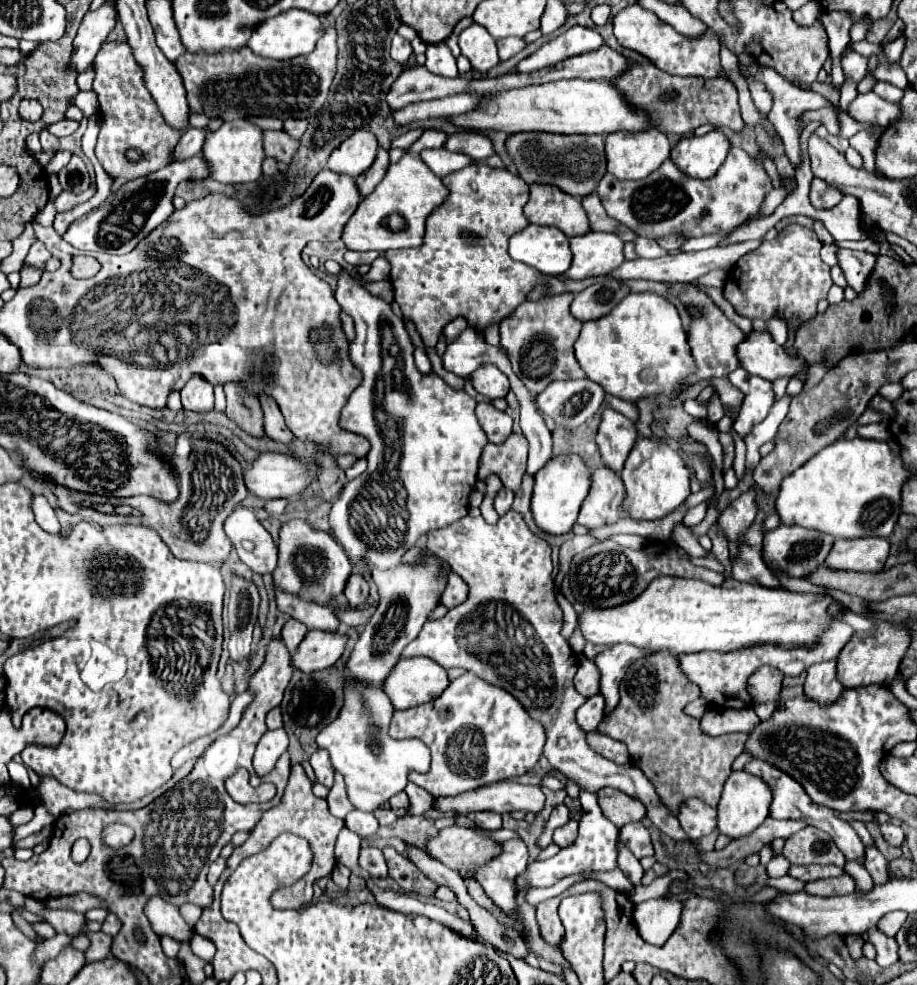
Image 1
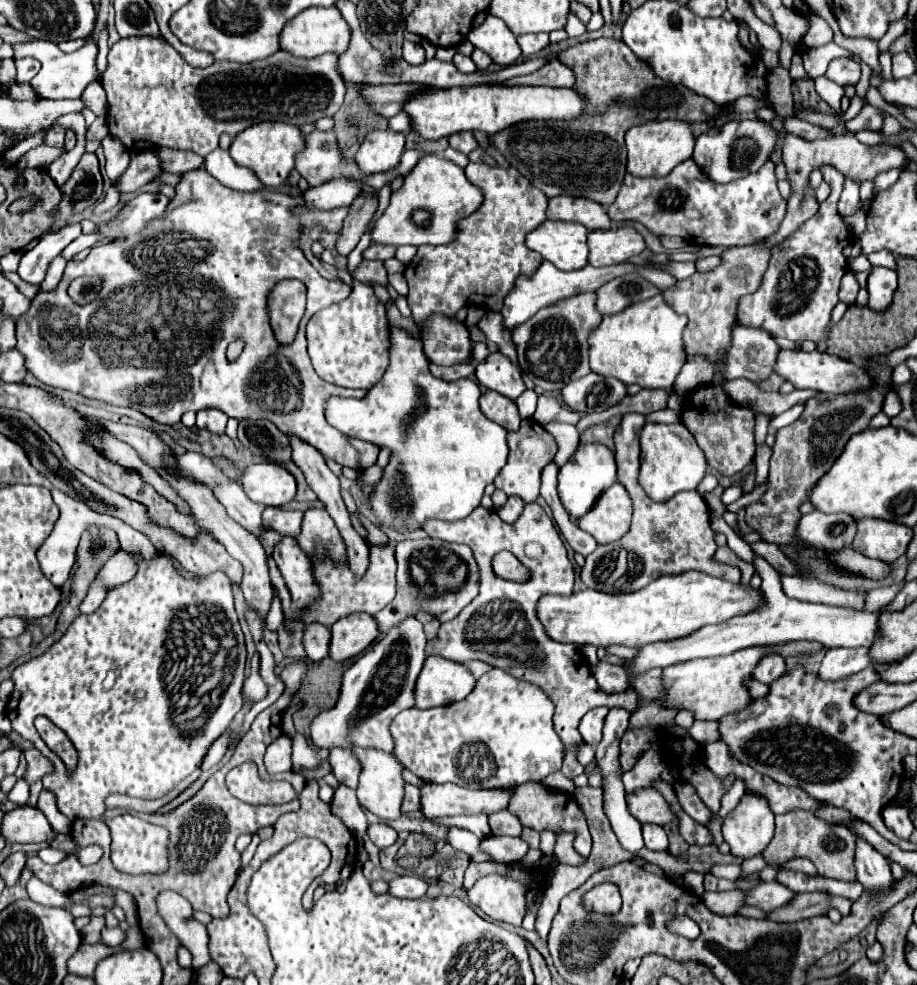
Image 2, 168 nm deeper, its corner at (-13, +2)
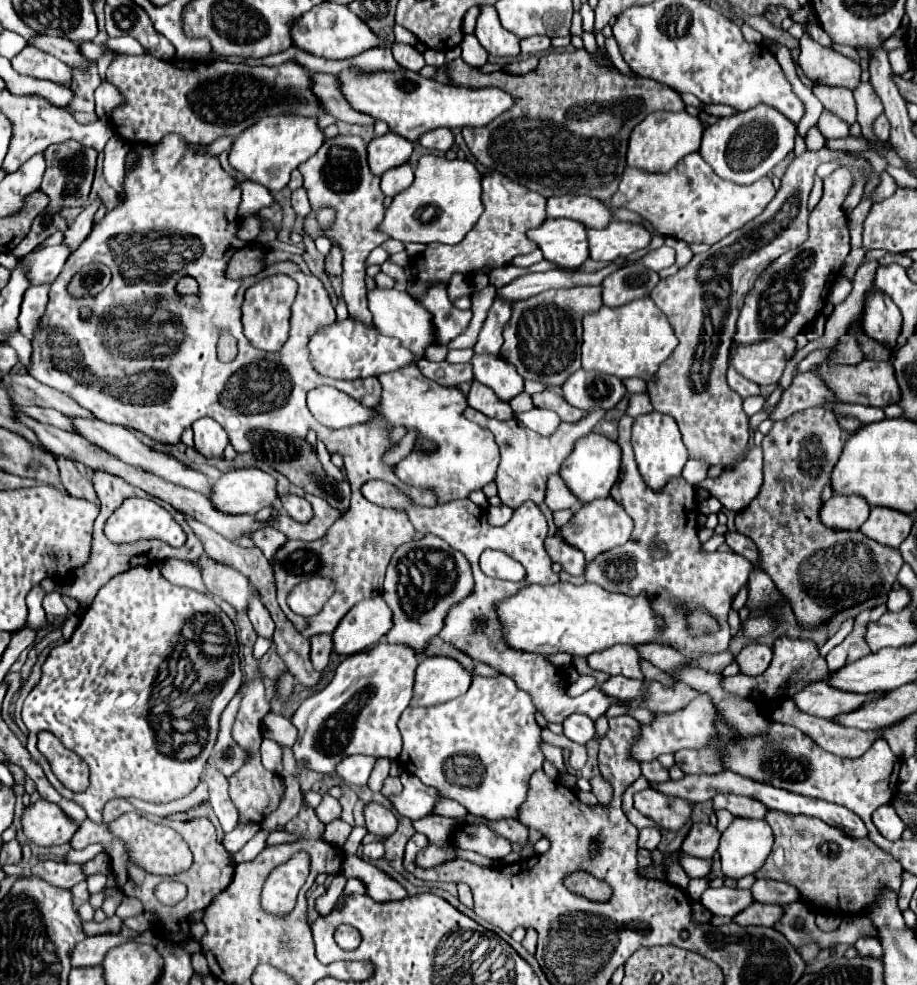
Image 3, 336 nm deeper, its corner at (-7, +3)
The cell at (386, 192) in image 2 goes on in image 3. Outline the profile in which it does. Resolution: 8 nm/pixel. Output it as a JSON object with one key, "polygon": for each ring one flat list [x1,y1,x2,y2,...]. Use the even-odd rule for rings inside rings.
{"polygon":[[352,319,336,321,334,325,322,329,318,335,314,335,310,339,308,347,310,347,310,353,312,353,310,361,316,367,316,371,320,371,322,375,336,377,336,379,362,379,362,377,370,377,370,375,382,375,382,373,388,373,388,371,398,371,398,369,402,369,406,365,418,363,416,355,412,351,408,351,406,347,402,347,398,339,380,335,378,329,370,329,364,323,354,323]]}

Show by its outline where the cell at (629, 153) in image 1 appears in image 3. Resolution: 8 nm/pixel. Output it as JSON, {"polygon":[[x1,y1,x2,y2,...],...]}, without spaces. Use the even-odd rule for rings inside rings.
{"polygon":[[654,111,630,135,628,167,638,167,648,173,668,173,682,157,700,149,702,133,702,121,686,111]]}

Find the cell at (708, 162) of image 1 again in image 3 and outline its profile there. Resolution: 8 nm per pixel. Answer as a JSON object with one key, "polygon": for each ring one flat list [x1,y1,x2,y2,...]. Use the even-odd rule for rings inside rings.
{"polygon":[[760,103,744,113,722,117,714,125,704,129,700,153,718,177,740,185,748,185,768,175,788,153,792,153,794,141,796,125,774,107],[756,125,760,125,760,129,756,129],[746,143,750,143,750,147,746,147]]}

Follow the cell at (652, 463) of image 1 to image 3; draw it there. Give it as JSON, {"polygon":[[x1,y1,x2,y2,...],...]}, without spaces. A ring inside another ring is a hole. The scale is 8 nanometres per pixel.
{"polygon":[[658,411,638,415,634,419,632,447,636,453,636,463,640,467,640,473,654,491,660,491,672,477,678,477,682,473,682,467,688,461,688,451,686,451,686,445,682,443,678,425,674,423,674,419,670,415,664,415]]}

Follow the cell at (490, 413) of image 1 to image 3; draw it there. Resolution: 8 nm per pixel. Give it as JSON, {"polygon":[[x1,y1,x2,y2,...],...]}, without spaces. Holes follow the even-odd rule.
{"polygon":[[472,381,472,387,466,395,466,401,468,401,470,407,474,407,476,411,480,411,488,417,494,417,494,419,500,419,500,421,514,417,512,407,506,401,500,401,490,387,484,387,478,381]]}

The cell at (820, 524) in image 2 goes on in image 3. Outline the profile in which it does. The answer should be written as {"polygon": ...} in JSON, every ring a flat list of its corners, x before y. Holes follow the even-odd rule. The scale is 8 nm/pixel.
{"polygon":[[834,495,824,503,820,519,830,529,852,531,860,529,860,525,868,519,868,513,870,505,860,495]]}

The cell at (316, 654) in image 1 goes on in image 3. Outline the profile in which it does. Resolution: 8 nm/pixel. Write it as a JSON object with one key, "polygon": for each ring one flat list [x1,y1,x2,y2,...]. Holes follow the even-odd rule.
{"polygon":[[378,595,354,605,332,633,334,649,340,655,360,653,376,645,392,629,392,611]]}

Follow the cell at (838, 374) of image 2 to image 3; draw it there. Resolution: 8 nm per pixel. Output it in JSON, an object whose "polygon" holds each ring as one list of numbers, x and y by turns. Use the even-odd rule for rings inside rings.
{"polygon":[[866,359,858,367,838,367,830,375,830,387,844,403,886,407,900,401,900,387,890,361]]}

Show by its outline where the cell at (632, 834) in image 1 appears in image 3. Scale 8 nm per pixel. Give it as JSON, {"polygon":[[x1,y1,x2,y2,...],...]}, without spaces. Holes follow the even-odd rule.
{"polygon":[[642,829,640,837,638,837,638,847,640,849,648,849,654,851,660,843,660,831,658,829]]}

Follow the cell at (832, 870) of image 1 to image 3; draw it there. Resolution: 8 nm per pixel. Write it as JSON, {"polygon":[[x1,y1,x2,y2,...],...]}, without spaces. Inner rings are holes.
{"polygon":[[756,879,756,883,750,887,750,893,756,903,786,905,798,901,798,893,788,883,778,883,770,879]]}

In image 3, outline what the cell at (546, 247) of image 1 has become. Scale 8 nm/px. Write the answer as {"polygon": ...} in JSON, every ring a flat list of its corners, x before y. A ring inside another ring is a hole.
{"polygon":[[546,219,540,227,530,229,528,237,538,243,540,251,544,253,544,259,550,263,556,263,564,269,576,269,588,259,588,237,586,237,586,227,578,221,570,219]]}

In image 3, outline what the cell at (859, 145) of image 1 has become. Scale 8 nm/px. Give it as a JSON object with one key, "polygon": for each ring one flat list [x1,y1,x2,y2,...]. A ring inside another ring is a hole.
{"polygon":[[882,173,882,183,880,183,880,187,874,191,872,201,882,201,882,199,886,199,886,197,892,197,894,191,896,191,894,179,892,179,888,173]]}

